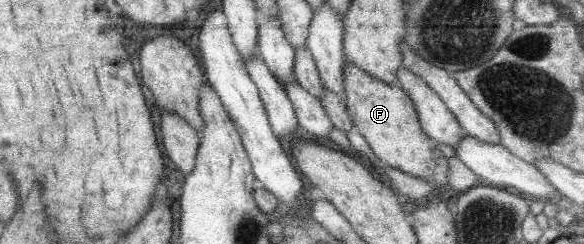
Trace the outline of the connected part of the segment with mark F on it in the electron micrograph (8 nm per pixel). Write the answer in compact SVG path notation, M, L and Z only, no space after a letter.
M347 61L342 67L341 75L344 91L341 102L346 107L355 129L363 136L380 164L397 168L399 171L414 175L413 177L425 179L434 188L447 185L447 159L435 148L436 144L432 139L427 138L427 135L421 130L416 109L410 97L397 85L385 83Z

